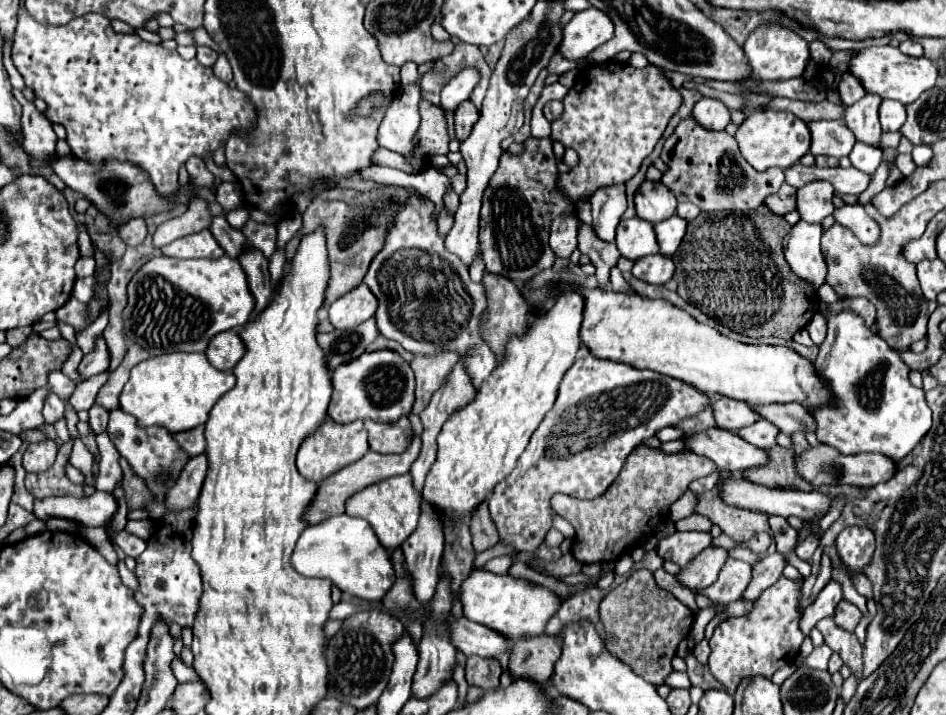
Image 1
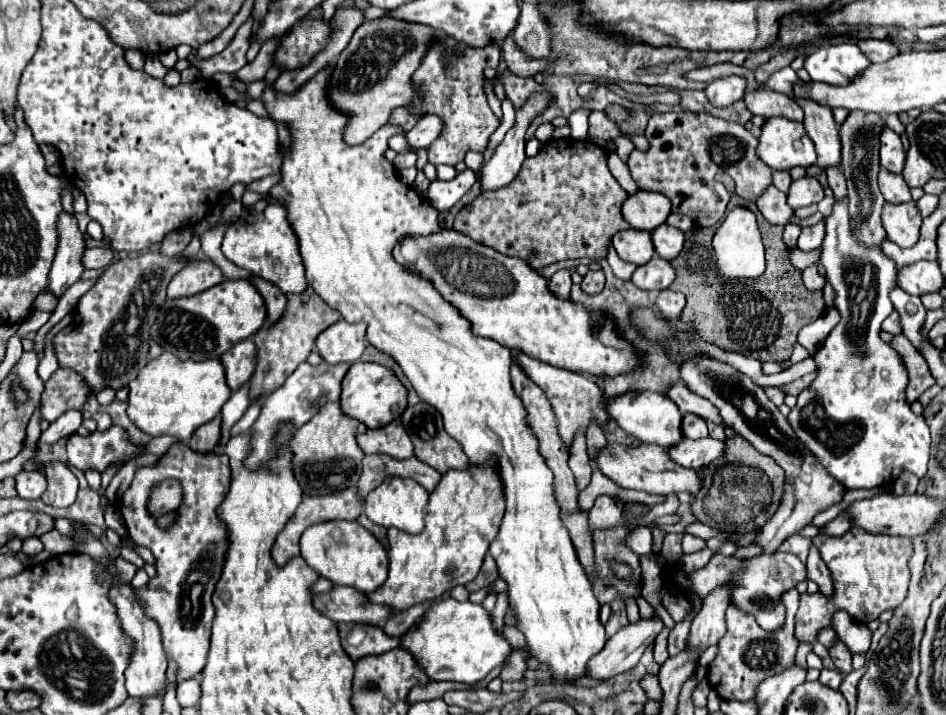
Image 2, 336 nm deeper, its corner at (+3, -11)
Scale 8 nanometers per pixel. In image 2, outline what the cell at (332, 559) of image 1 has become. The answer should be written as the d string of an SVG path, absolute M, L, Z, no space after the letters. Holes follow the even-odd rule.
M329 521L317 523L301 535L301 557L307 561L311 569L329 579L335 585L349 585L363 593L375 591L387 579L387 551L385 547L357 521ZM339 527L345 535L343 541L337 543L333 539L333 529Z

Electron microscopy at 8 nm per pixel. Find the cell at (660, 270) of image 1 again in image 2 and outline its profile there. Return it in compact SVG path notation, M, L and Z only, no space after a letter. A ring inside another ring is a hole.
M655 255L647 265L641 265L633 273L633 283L645 291L663 291L675 279L675 269L669 261Z

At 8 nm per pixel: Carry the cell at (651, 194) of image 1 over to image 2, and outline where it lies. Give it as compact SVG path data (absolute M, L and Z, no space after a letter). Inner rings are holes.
M637 191L623 203L623 217L633 229L653 231L663 225L671 213L671 201L661 193Z

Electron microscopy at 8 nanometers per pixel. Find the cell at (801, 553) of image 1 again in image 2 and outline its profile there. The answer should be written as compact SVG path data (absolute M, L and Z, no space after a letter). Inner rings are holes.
M775 551L771 555L759 555L753 559L715 555L705 567L693 573L685 573L681 565L675 565L675 583L681 587L681 591L703 599L715 587L729 587L731 603L737 605L739 609L745 609L745 613L753 613L757 625L761 625L761 629L765 631L777 631L781 629L781 625L785 625L785 605L781 603L781 595L797 587L797 583L805 579L807 571L801 559L793 553L781 553L781 551Z

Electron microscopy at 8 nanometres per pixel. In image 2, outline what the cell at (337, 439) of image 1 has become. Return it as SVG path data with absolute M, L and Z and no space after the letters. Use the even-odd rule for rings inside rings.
M329 401L311 421L293 433L289 441L293 453L291 469L303 489L303 495L329 495L357 485L365 455L355 441L355 431L357 421L341 411L339 401Z

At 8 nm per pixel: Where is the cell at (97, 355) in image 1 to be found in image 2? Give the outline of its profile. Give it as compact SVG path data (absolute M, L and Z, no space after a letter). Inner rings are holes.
M67 411L55 423L51 423L47 431L41 433L39 441L47 443L47 445L55 445L59 439L77 433L77 429L81 427L81 423L83 423L83 417L81 417L79 411Z

